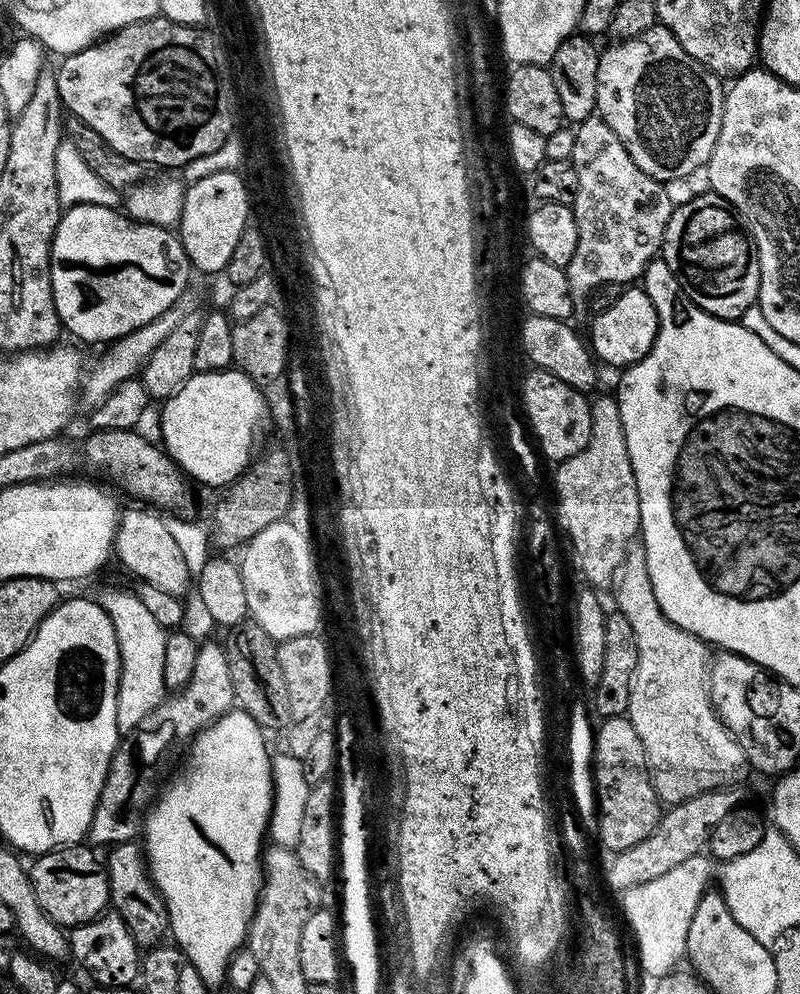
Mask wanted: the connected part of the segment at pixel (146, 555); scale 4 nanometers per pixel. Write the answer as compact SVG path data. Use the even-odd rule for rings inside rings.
M144 506L132 507L136 508L128 508L125 512L123 509L118 516L116 537L112 543L115 559L120 559L137 576L135 578L137 581L149 584L150 586L158 586L158 590L166 590L166 594L183 597L190 588L190 575L178 542L174 542L172 535L169 535L169 531L165 529L165 517Z

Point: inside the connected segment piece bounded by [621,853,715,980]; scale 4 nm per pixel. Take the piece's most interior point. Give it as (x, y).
(660, 910)

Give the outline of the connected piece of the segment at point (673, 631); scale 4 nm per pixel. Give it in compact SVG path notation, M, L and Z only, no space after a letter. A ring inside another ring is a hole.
M629 547L628 554L624 557L624 566L619 569L615 588L615 607L626 614L626 618L630 618L630 626L634 626L634 642L638 646L638 662L630 682L630 702L626 715L634 730L638 730L638 738L642 738L657 796L665 805L673 806L700 792L735 785L739 781L736 779L739 778L740 771L746 768L744 747L729 732L712 707L712 699L708 693L709 645L694 634L674 626L674 622L664 617L650 586L643 547Z

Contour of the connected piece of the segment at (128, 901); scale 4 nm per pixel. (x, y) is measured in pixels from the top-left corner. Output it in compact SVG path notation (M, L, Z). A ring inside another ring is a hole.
M129 842L115 845L109 852L112 853L108 860L106 856L106 867L110 882L110 904L115 915L120 916L122 922L126 922L126 930L130 930L140 949L147 950L163 945L170 932L168 907L160 897L153 873L148 870L143 847L139 843Z

